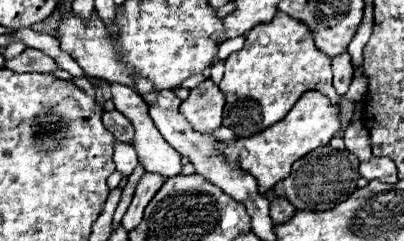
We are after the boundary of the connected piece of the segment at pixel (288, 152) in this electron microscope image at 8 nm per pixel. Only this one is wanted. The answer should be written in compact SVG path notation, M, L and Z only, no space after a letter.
M305 92L301 100L291 108L291 112L277 124L265 128L255 136L237 138L235 142L217 140L217 148L229 162L239 162L241 170L257 178L259 194L265 194L277 182L287 178L295 160L299 160L315 148L327 146L329 140L339 132L339 128L339 106L329 104L329 100L319 92Z

